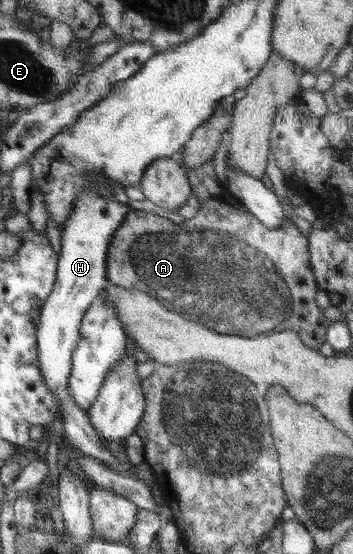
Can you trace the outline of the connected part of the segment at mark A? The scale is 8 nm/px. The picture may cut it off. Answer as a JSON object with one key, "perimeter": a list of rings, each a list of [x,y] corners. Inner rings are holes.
{"perimeter":[[[213,159],[203,162],[202,165],[194,167],[193,170],[186,169],[185,171],[189,178],[191,189],[193,190],[192,193],[196,195],[199,204],[198,212],[194,215],[194,218],[190,218],[190,220],[184,222],[174,222],[168,218],[160,218],[160,216],[156,216],[156,214],[153,213],[144,214],[142,210],[138,209],[134,210],[134,212],[126,213],[126,220],[123,220],[122,224],[116,229],[108,245],[106,278],[109,284],[122,286],[122,288],[126,289],[140,290],[152,296],[167,310],[179,314],[182,318],[186,318],[191,322],[202,324],[208,329],[221,334],[255,338],[256,336],[274,332],[293,331],[300,336],[302,343],[308,346],[308,348],[318,349],[322,346],[322,344],[325,343],[326,334],[332,322],[324,317],[322,310],[315,302],[318,286],[316,286],[314,273],[312,273],[312,265],[310,265],[309,243],[307,242],[307,238],[302,235],[294,223],[287,218],[284,219],[281,227],[275,229],[265,227],[263,222],[260,222],[259,218],[256,218],[244,205],[238,203],[234,199],[234,196],[230,193],[225,184],[218,181],[216,175],[214,175]]]}

